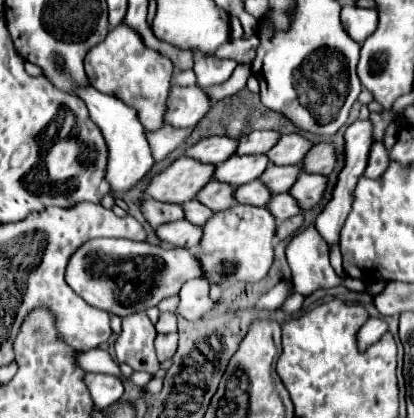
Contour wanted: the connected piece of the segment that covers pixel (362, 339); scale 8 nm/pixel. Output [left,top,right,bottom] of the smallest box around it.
[357,318,387,350]

